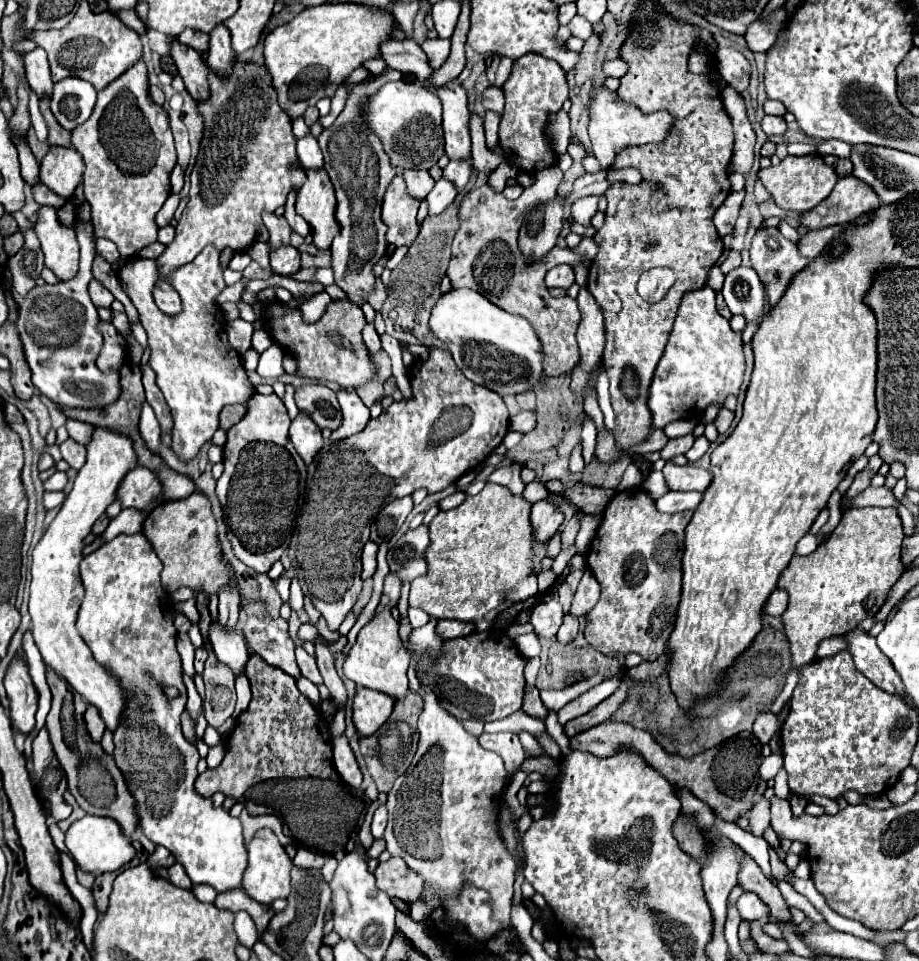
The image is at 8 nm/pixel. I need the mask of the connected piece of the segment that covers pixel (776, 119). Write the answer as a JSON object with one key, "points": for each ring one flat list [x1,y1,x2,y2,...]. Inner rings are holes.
{"points":[[764,116,762,120,762,130,768,134,768,136,780,136,786,132,786,120,782,116]]}

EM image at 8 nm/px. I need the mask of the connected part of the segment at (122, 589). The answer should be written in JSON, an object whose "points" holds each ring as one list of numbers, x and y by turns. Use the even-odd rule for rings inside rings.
{"points":[[120,534,116,536,114,540,106,542,100,550,96,550,94,554,90,556,84,556,82,564,80,564,80,576,82,576,82,582,84,582,84,600,82,600,82,606,80,606,80,612,78,612,78,622,76,622,76,628,80,632,80,636,84,638,84,642,88,644,88,648,92,650,94,658,98,664,102,664,120,684,122,692,124,692,124,700,126,700,126,708,120,716,120,722,118,722,118,728,114,730,114,760,116,760,116,766,122,770,124,778,126,778,126,784,130,788,130,794,132,798,136,800,136,814,138,814,138,826,140,830,154,842,154,844,160,844,164,848,168,848,176,862,180,862,186,870,186,874,190,876,190,880,194,884,210,884,214,886,218,892,226,892,230,888,238,888,242,884,242,874,246,870,246,846,244,846,244,838,242,838,242,826,240,826,240,820,238,818,232,818,224,808,216,810,212,806,212,800,210,798,204,798,196,792,194,788,194,782,198,778,198,760,200,760,200,754,196,750,194,744,190,744,184,736,182,736,182,730,180,730,180,714,184,712,186,708,186,686,182,682,182,660,180,660,180,654,176,650,176,628,174,628,174,604,172,604,172,598,168,596,168,592,162,588,160,584,160,572,162,572,162,562,158,560,154,548,150,548,150,542,146,540,144,534,132,534,132,536,126,536,126,534],[166,686,174,686,178,688,178,696,176,698,166,698,164,694,164,688]]}

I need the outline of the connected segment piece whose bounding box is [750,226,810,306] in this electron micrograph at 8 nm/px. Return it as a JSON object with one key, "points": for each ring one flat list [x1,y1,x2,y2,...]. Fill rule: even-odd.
{"points":[[760,226,754,234,750,248,752,268,768,288,770,306,774,306,784,294,790,278,800,272,810,260,802,258,796,244,786,240,778,228]]}

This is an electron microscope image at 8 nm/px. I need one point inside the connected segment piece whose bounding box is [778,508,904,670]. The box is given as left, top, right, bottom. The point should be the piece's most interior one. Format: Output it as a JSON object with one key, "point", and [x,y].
{"point":[846,579]}

